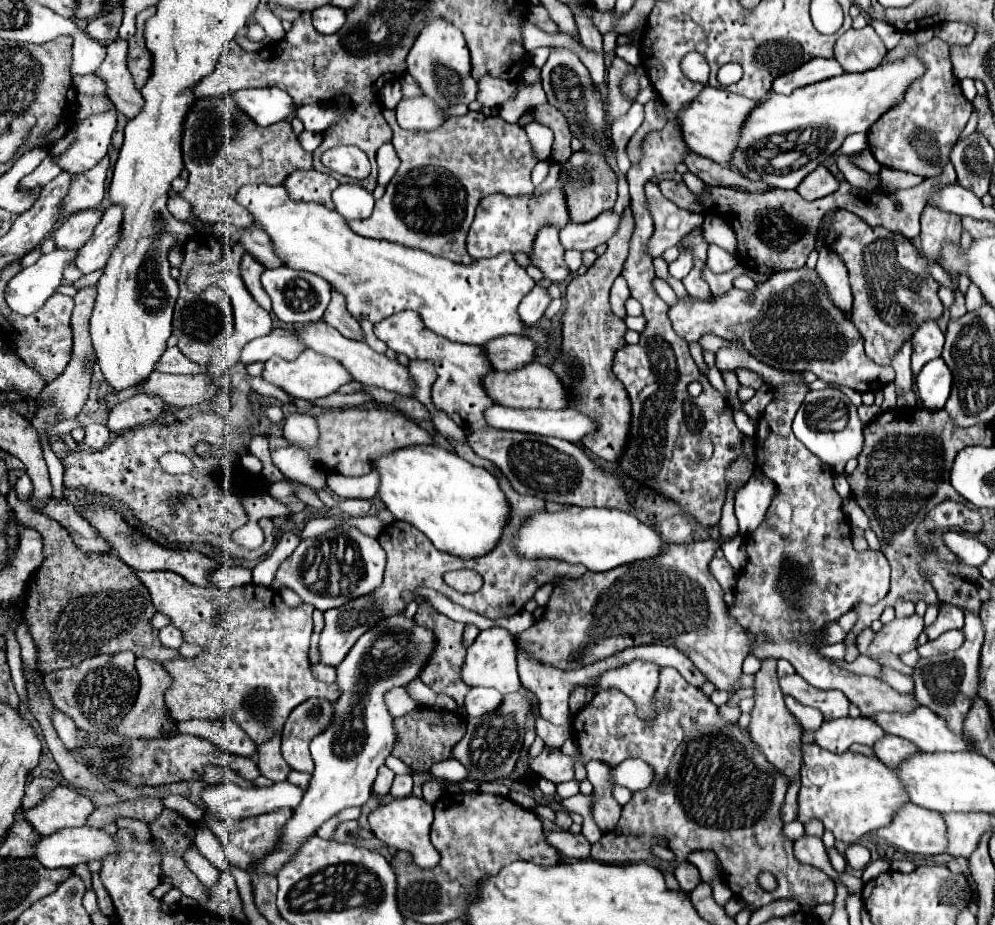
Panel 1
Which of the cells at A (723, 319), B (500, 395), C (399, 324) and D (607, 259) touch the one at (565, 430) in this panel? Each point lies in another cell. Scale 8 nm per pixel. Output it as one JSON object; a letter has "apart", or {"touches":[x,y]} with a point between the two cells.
{"A":"apart","B":{"touches":[529,407]},"C":{"touches":[523,432]},"D":{"touches":[588,417]}}

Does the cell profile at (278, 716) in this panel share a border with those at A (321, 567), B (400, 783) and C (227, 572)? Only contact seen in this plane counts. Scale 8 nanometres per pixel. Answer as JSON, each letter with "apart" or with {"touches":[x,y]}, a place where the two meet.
{"A":{"touches":[309,604]},"B":"apart","C":{"touches":[232,588]}}

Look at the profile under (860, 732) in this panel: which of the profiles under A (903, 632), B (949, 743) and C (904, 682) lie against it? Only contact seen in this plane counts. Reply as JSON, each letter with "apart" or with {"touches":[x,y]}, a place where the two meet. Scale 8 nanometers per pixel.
{"A":"apart","B":{"touches":[878,724]},"C":"apart"}

